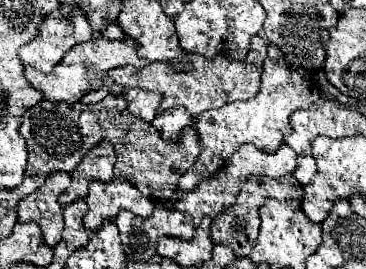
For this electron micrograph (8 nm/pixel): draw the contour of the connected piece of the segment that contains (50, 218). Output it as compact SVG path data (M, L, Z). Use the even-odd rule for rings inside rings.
M55 171L47 177L45 185L29 195L29 199L21 201L17 207L19 221L35 221L39 223L45 243L55 247L61 241L63 233L63 211L57 203L57 197L69 189L71 175L65 171Z

